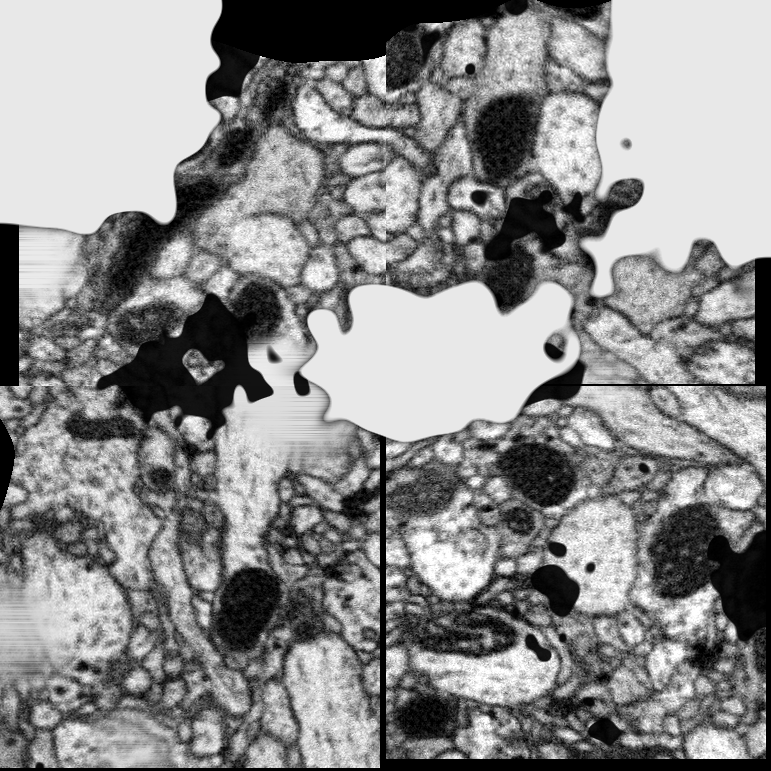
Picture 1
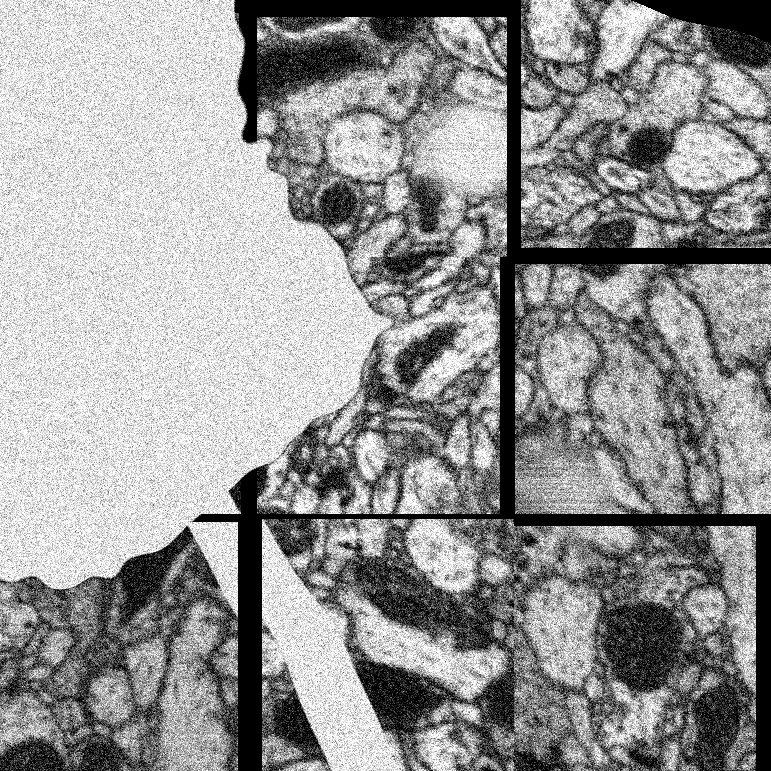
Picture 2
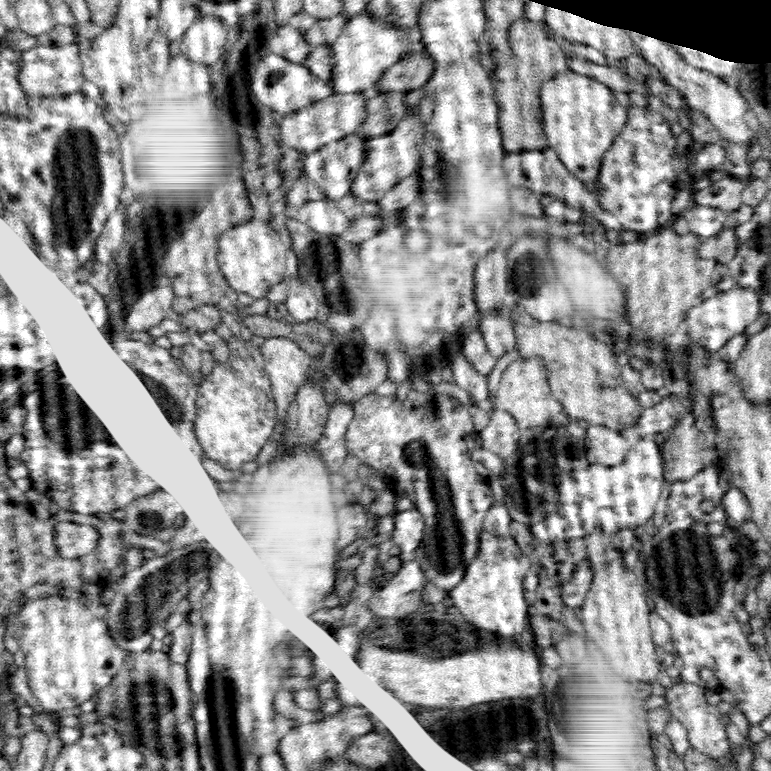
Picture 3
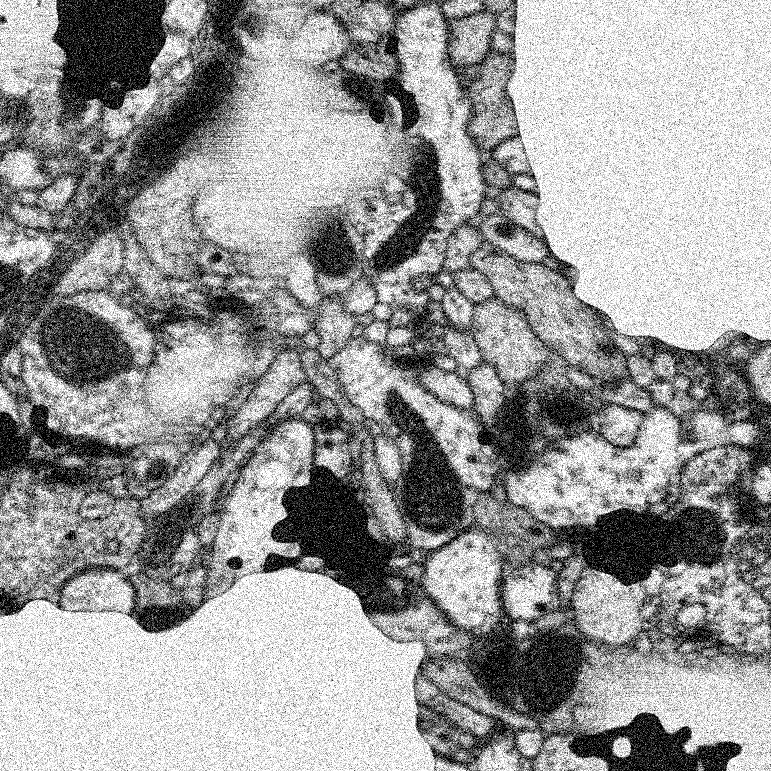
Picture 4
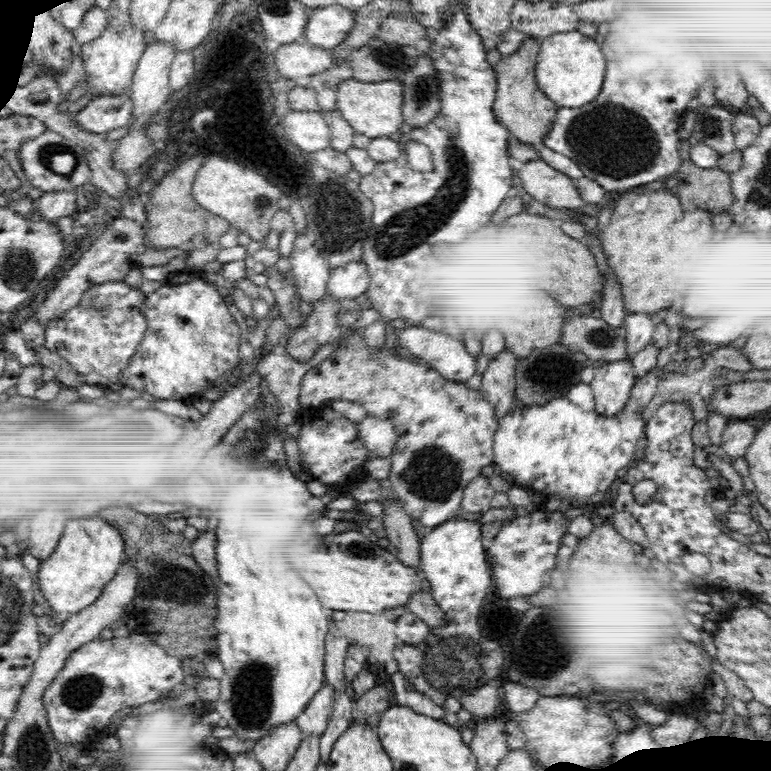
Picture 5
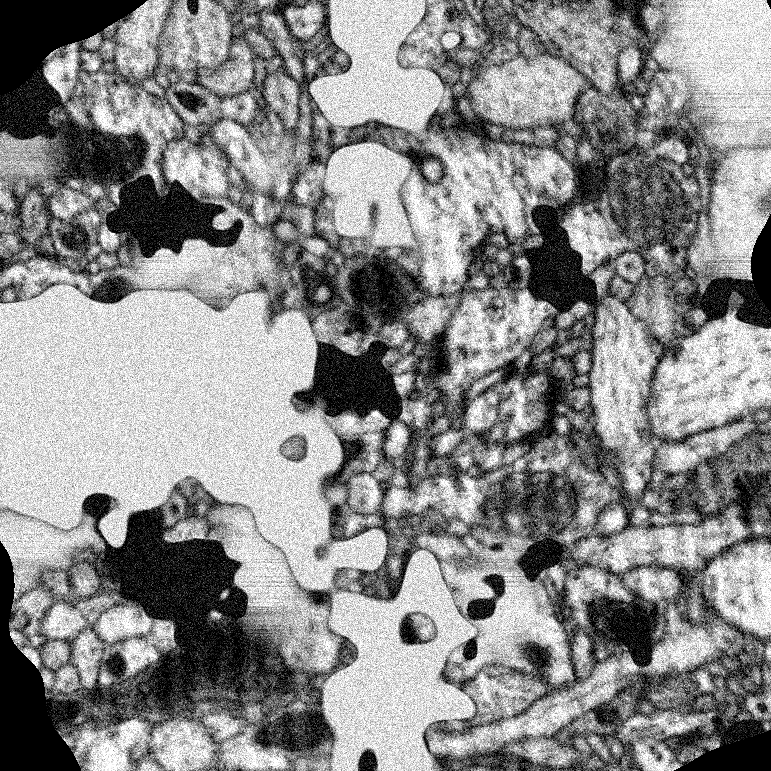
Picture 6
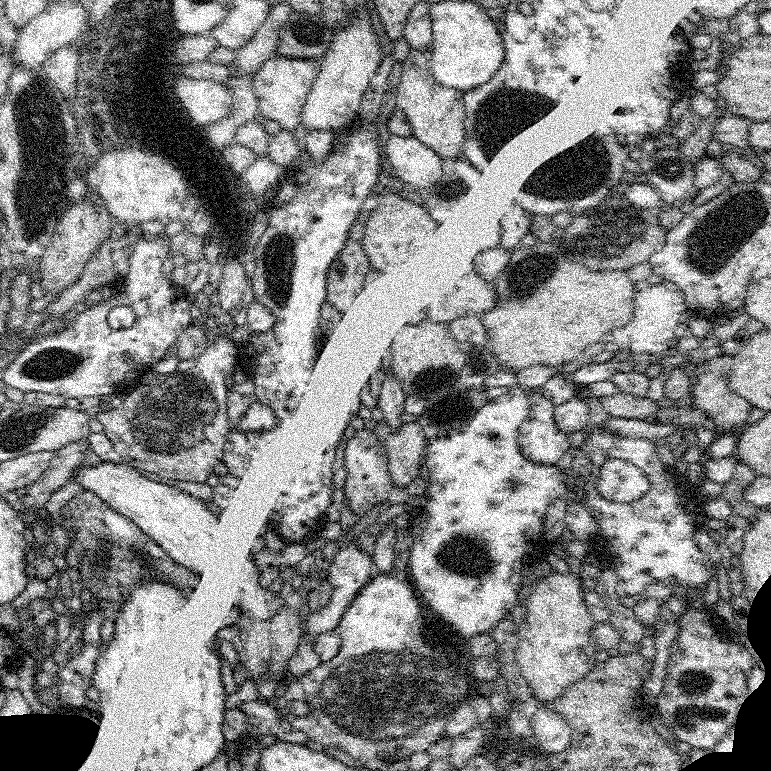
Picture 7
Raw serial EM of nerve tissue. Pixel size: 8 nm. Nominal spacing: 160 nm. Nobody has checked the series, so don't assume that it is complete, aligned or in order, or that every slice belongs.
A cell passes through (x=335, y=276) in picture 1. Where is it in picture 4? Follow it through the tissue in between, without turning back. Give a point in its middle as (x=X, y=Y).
(x=301, y=279)

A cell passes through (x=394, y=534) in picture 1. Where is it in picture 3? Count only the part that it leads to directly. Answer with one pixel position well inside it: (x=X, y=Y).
(x=409, y=528)

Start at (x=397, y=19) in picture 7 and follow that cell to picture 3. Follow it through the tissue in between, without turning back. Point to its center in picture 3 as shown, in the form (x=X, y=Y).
(x=500, y=10)

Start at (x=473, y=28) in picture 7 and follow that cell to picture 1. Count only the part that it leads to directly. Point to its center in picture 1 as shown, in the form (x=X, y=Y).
(x=583, y=151)

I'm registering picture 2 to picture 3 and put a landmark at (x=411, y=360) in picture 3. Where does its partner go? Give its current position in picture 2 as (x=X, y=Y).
(x=452, y=278)

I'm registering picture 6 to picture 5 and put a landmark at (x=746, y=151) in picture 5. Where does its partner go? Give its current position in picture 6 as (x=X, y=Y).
(x=79, y=196)

